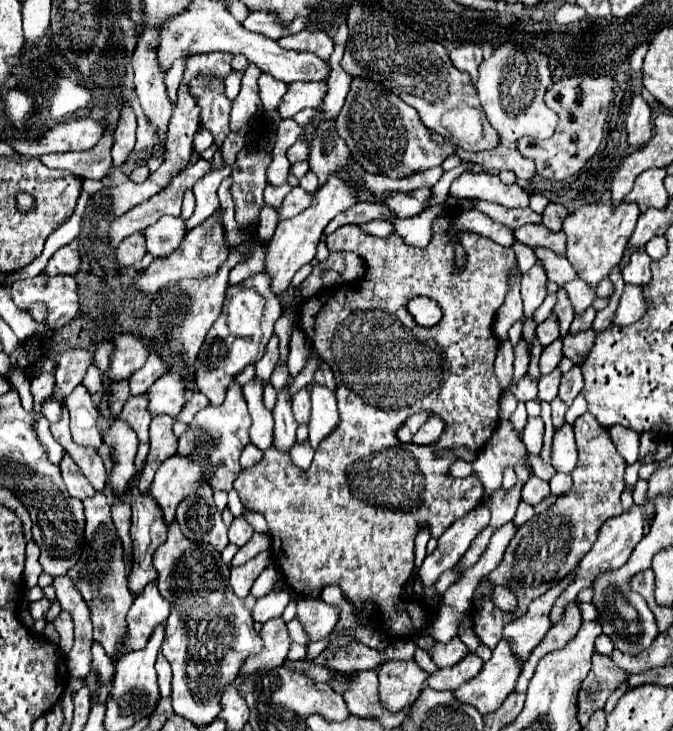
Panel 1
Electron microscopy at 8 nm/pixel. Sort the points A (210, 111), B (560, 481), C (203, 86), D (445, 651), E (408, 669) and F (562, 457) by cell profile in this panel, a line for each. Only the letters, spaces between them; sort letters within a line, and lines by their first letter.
A C
B
D
E
F

